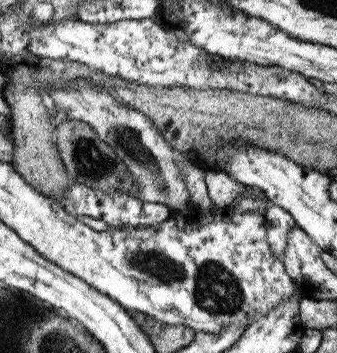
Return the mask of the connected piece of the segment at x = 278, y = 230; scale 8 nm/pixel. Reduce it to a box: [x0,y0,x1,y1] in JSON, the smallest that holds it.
[263,204,294,258]

